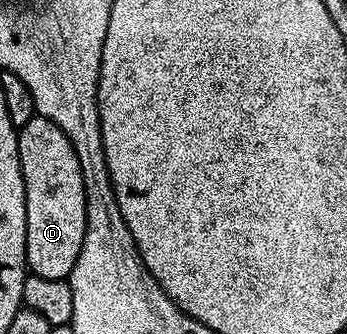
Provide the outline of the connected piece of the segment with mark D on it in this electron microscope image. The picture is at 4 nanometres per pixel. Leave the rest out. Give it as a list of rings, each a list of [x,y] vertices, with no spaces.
[[[35,114],[26,125],[16,132],[18,137],[18,157],[22,165],[22,181],[26,185],[26,257],[27,270],[38,277],[51,279],[67,279],[78,261],[78,253],[82,253],[82,241],[86,233],[86,189],[82,181],[82,165],[78,165],[78,153],[74,153],[74,145],[46,117]]]

